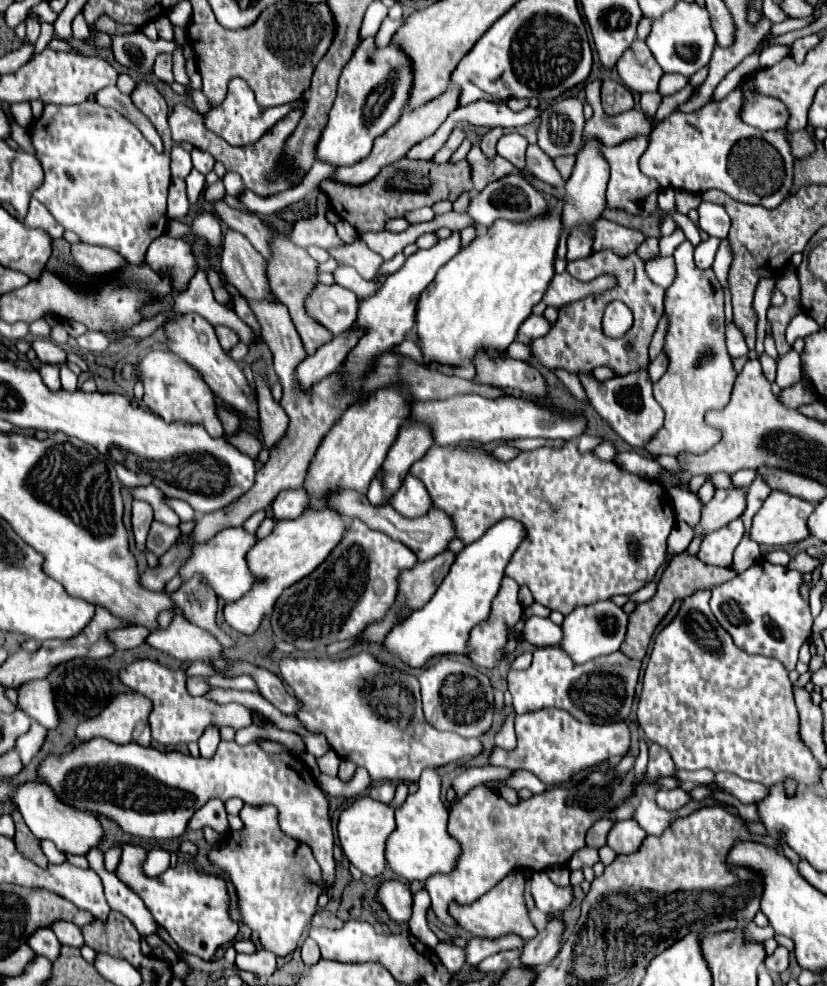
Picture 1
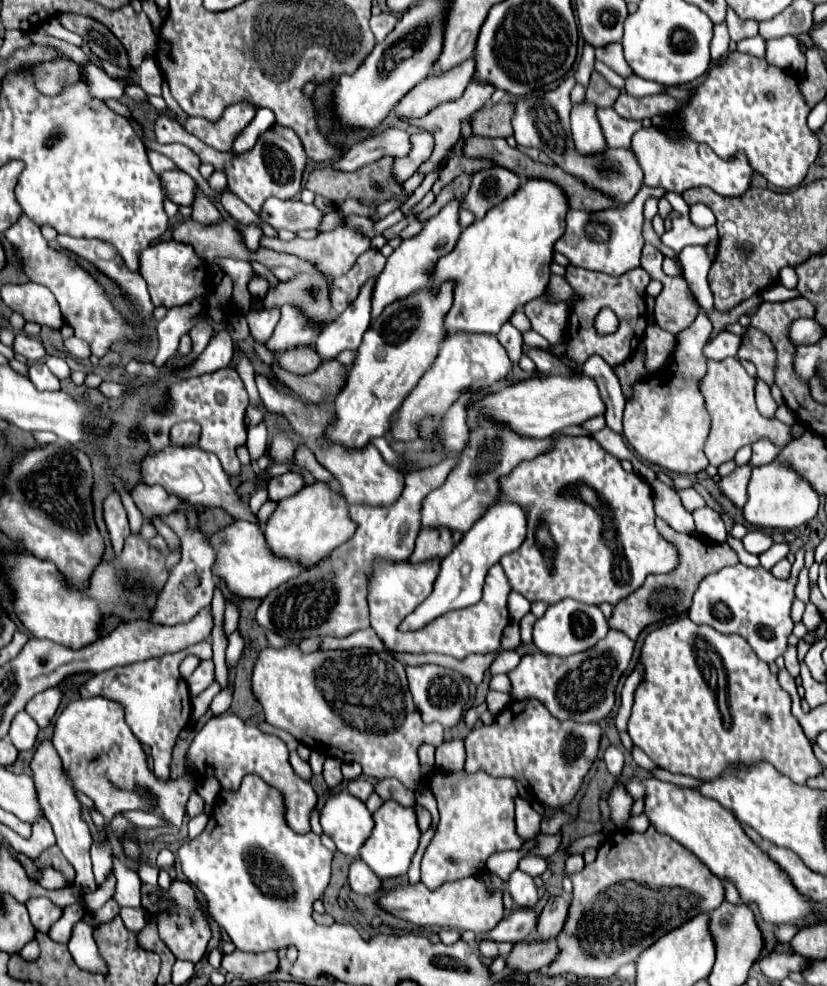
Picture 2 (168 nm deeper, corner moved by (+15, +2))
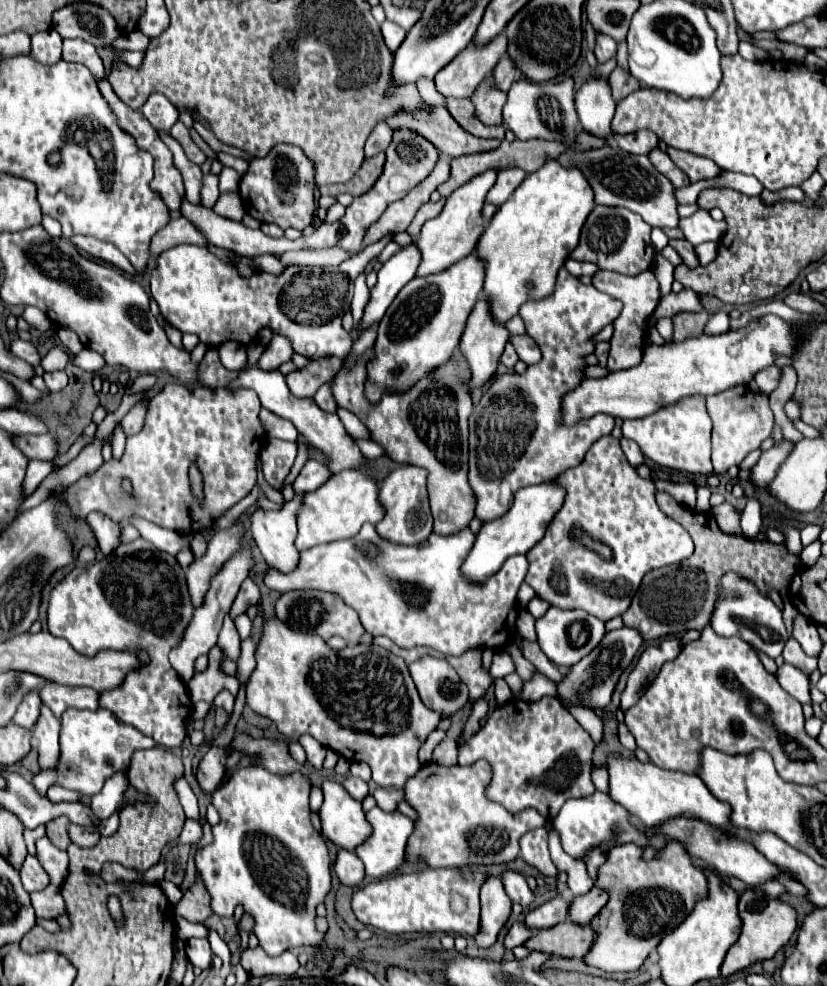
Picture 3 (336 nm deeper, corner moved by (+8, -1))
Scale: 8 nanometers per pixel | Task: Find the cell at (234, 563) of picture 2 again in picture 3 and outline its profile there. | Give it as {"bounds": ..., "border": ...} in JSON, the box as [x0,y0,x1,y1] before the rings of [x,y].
{"bounds":[264,523,528,657],"border":[[[366,523],[358,535],[334,541],[328,545],[318,545],[308,551],[300,553],[300,563],[296,571],[278,573],[274,567],[268,567],[264,573],[264,585],[272,591],[286,593],[292,589],[322,589],[328,593],[340,595],[356,613],[364,629],[370,635],[384,635],[390,637],[398,647],[412,649],[412,647],[432,647],[446,657],[460,657],[470,649],[494,649],[500,651],[504,645],[514,641],[516,637],[516,617],[518,617],[518,603],[516,593],[526,577],[528,561],[524,555],[510,557],[502,569],[492,575],[484,585],[474,585],[462,579],[460,565],[466,559],[470,547],[474,543],[474,533],[470,529],[460,531],[458,535],[430,535],[424,543],[414,547],[400,547],[392,545],[378,537],[374,525]]]}

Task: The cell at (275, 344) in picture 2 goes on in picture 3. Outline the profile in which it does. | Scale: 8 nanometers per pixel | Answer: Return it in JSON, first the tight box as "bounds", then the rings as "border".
{"bounds":[258,335,294,371],"border":[[[276,335],[270,341],[270,345],[264,349],[264,353],[262,353],[260,361],[258,361],[258,367],[260,369],[268,369],[268,371],[270,369],[278,369],[282,363],[290,361],[292,355],[294,355],[292,343],[288,343],[288,339],[284,339],[284,337]]]}

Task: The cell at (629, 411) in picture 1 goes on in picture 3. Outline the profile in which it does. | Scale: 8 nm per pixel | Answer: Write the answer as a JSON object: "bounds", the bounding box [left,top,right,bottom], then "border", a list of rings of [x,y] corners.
{"bounds":[510,335,542,365],"border":[[[512,335],[510,341],[512,341],[518,357],[520,357],[526,365],[536,365],[536,363],[540,363],[542,351],[540,351],[540,347],[536,347],[536,341],[534,341],[534,339],[530,339],[528,335]]]}

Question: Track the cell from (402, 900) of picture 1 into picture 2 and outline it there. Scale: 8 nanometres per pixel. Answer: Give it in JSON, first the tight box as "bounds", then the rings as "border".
{"bounds":[347,858,381,894],"border":[[[359,858],[349,866],[347,882],[349,882],[351,890],[357,894],[373,894],[381,886],[381,880],[377,876],[373,876],[373,872],[369,872],[369,866],[363,864]]]}

